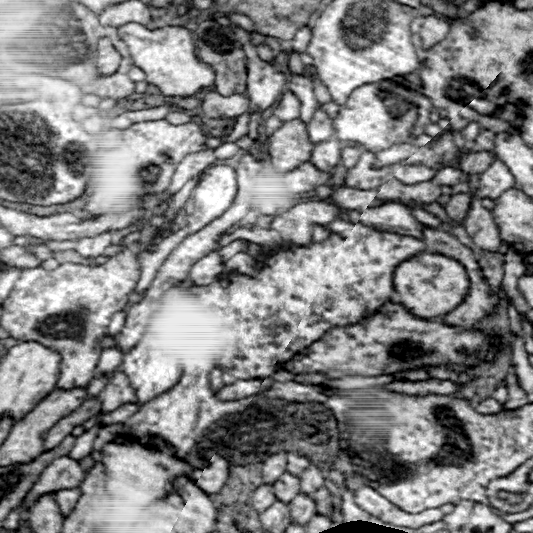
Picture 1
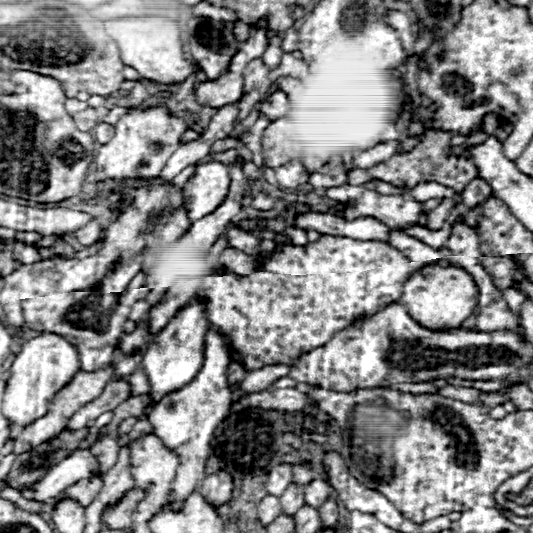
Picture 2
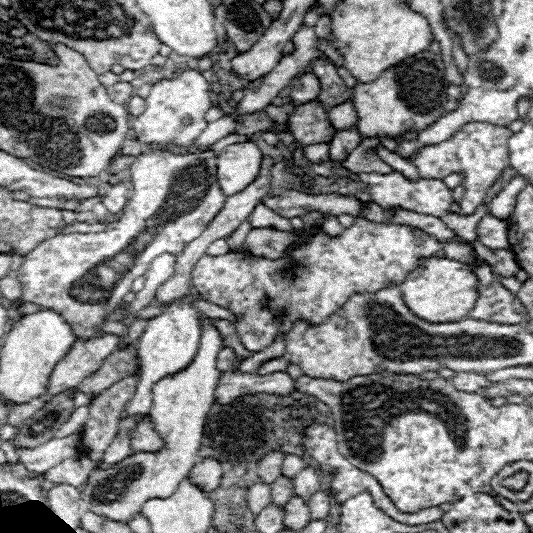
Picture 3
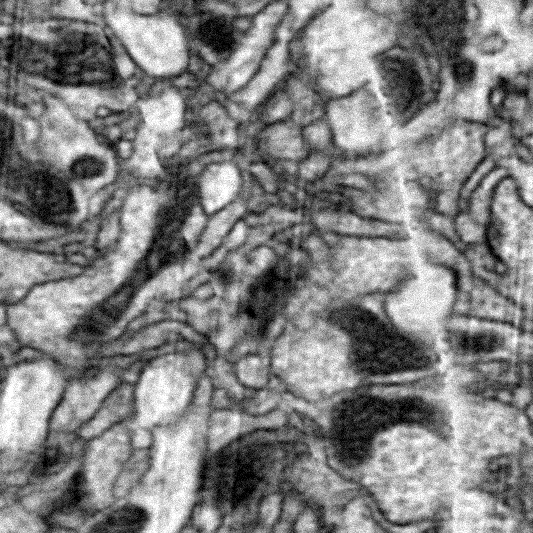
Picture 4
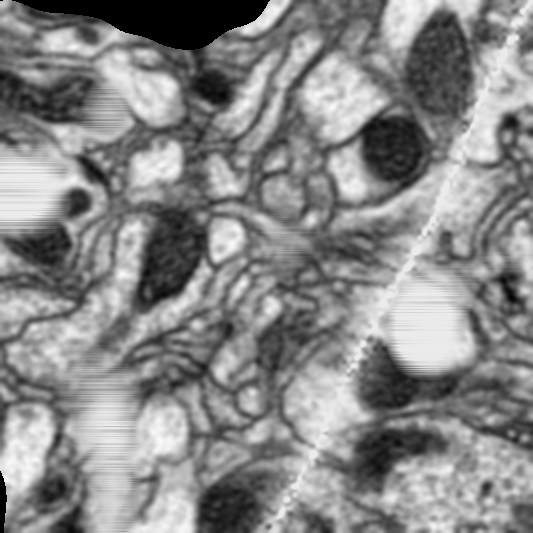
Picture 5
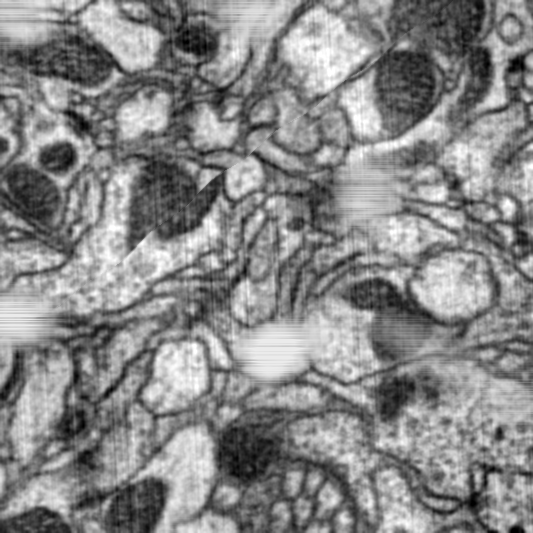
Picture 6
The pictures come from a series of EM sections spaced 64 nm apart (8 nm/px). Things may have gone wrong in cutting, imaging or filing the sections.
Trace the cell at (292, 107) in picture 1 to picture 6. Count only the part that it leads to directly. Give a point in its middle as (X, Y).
(263, 114)

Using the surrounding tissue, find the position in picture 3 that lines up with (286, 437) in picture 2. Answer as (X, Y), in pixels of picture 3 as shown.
(280, 419)

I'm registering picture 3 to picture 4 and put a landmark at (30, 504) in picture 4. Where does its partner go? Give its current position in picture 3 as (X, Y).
(29, 458)

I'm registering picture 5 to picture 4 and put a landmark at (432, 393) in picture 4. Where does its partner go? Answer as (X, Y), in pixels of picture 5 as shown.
(448, 423)

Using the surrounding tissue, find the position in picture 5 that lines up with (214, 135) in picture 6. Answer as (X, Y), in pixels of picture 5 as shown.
(226, 184)

